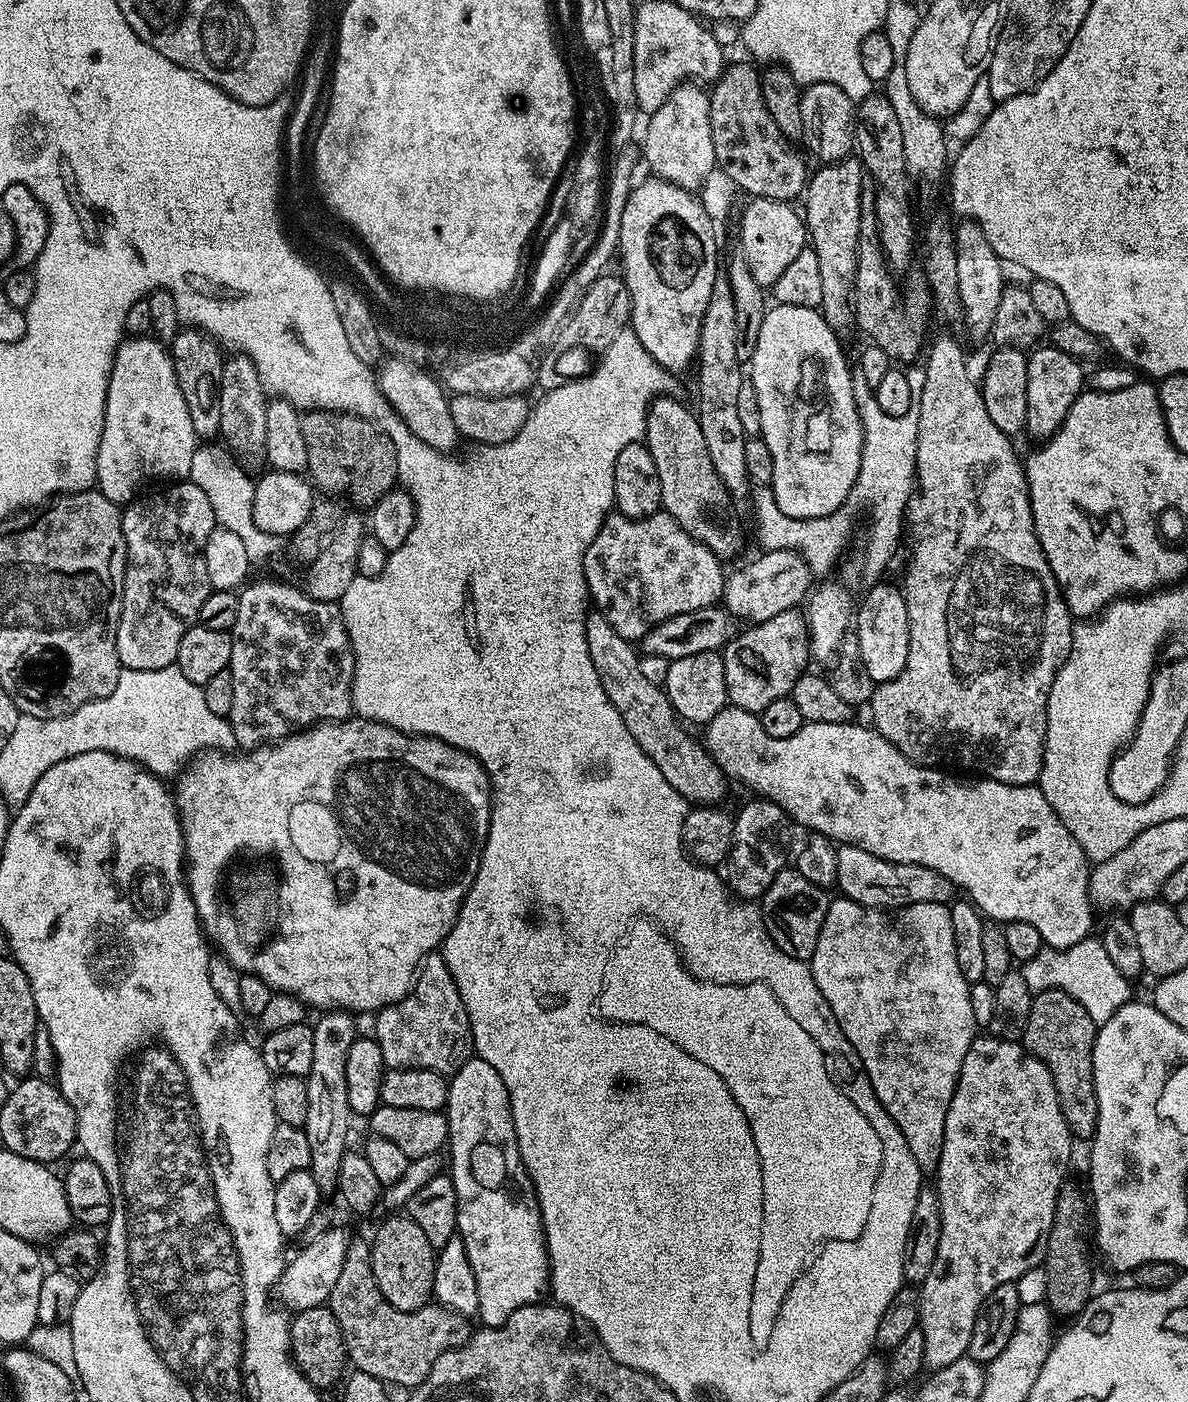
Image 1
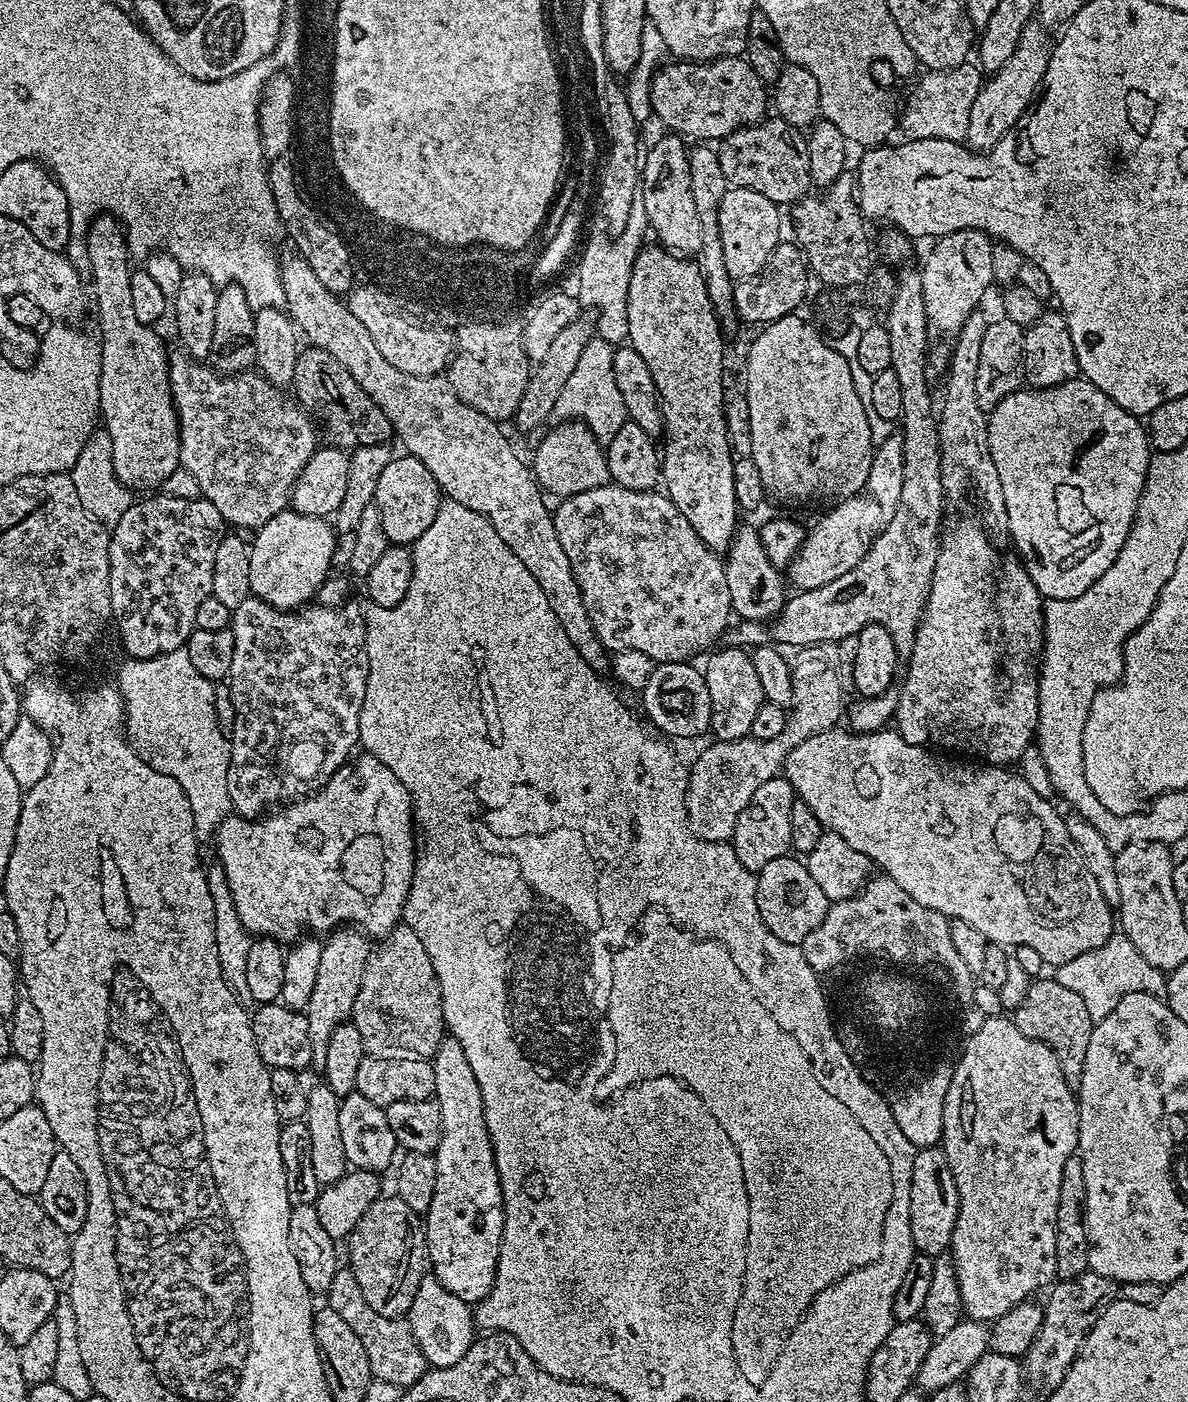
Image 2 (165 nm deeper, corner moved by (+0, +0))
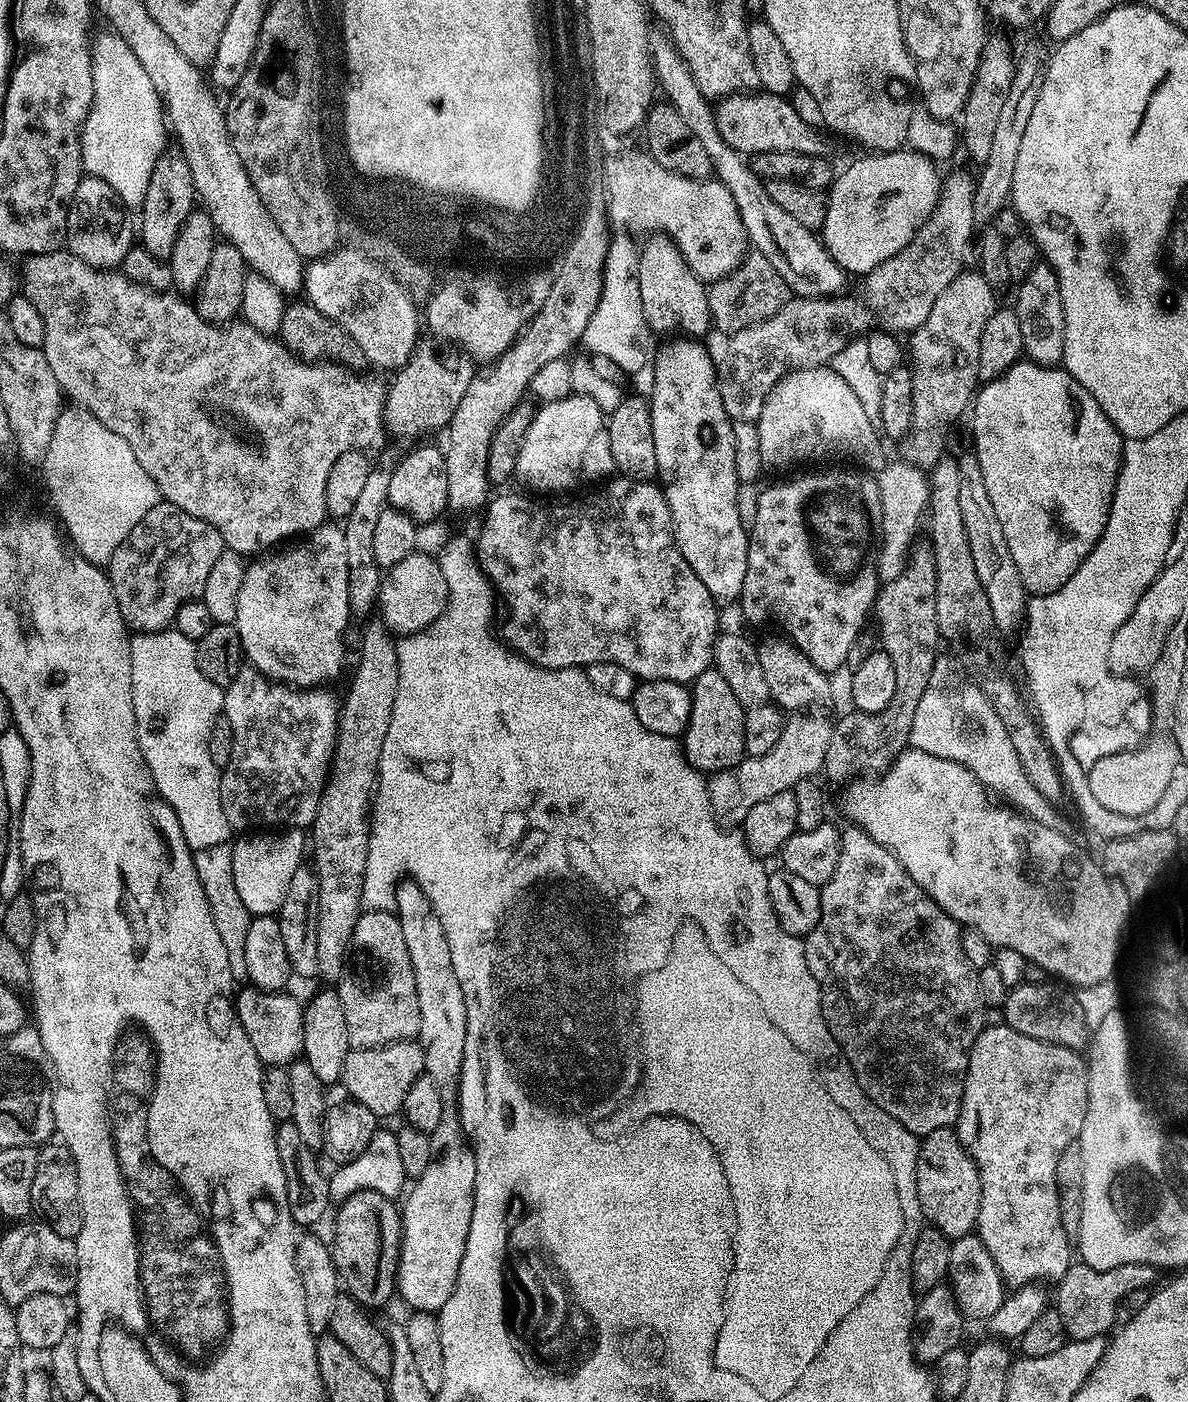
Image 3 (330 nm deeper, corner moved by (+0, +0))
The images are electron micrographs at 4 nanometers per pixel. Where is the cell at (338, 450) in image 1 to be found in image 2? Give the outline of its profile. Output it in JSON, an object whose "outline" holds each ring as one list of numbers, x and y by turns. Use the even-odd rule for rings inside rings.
{"outline":[[308,346,305,349,294,362,294,378,290,388,296,403,322,421,323,439,325,436,331,447,345,450,359,448,362,444,384,444,387,436,393,435,392,424,386,414,382,414,374,398,370,398,370,394,366,394,354,378,350,378,350,370,346,370,338,358,330,358,330,354,321,348]]}

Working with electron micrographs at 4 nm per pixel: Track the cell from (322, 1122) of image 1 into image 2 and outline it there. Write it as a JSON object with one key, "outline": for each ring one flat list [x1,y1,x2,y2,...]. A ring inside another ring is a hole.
{"outline":[[352,926,335,929,325,940,328,941,320,944,322,962,318,962,318,979,306,1009,310,1026,312,1064,316,1066,323,1066,326,1062,326,1046,330,1046,330,1034,334,1034,338,1026,351,1021,354,998,358,998,362,986,362,974,366,974,368,958,374,951,369,937]]}

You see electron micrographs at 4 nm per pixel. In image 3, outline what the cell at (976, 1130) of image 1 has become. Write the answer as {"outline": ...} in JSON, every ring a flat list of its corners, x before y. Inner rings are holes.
{"outline":[[1005,1023,993,1028,984,1027,978,1034,970,1050,954,1131,976,1163,980,1179,980,1209,975,1235,980,1236,986,1250,990,1250,990,1258,994,1258,994,1266,998,1266,1009,1289,1058,1281,1074,1263,1074,1248,1066,1230,1062,1230,1062,1218,1058,1214,1056,1167,1062,1150,1080,1135,1087,1101,1088,1066,1077,1049,1018,1034,1018,1030]]}

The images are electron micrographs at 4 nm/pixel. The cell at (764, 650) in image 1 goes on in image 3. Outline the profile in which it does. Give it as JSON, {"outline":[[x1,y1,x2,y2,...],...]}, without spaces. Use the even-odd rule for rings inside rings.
{"outline":[[708,667,690,685,690,722,682,737,684,756,690,766,701,774,721,772,735,768,746,753,744,750,744,714,745,708,734,698,734,690,726,686,726,678,718,674,715,667]]}

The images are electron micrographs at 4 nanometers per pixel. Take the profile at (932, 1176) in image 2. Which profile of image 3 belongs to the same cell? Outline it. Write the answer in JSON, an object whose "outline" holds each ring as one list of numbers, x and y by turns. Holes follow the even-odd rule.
{"outline":[[952,1128,934,1130,920,1140,916,1163,916,1189,920,1215,949,1240,969,1235,976,1227,980,1209,980,1179,976,1163,962,1146]]}

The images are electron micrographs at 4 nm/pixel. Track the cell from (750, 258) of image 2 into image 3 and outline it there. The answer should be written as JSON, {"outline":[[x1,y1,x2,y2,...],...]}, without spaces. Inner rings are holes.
{"outline":[[647,151,641,152,616,152,613,156,610,154,603,157,603,181,604,194,607,200,608,223,613,229,619,230,624,234,631,234,633,237,640,238,645,234,663,234,670,237,678,246,678,250,682,254,682,258,686,258,686,262,690,266,690,270,694,270,694,274,698,279,711,282,726,278,739,264,744,261,746,253,749,251,748,235,742,226,742,214,738,214,738,206,734,206,734,198,730,195,730,190,726,190,726,186,715,178,706,180,691,180,682,174,674,174,674,170,666,170,666,166,662,166,657,160]]}

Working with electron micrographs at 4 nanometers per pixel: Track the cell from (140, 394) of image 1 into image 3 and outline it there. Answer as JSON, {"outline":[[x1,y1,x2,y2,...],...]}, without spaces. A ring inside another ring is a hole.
{"outline":[[81,175,78,190,74,190,74,198,68,207,67,251,95,268,119,269,128,251,134,247,134,224,128,221,128,216,129,209,124,207,120,195,105,180]]}

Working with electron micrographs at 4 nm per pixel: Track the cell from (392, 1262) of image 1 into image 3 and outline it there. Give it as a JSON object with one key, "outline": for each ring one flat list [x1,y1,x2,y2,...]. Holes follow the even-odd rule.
{"outline":[[358,1190,358,1194,350,1194,350,1198,339,1201,336,1212,336,1225,332,1228,332,1261,336,1272,340,1275,341,1285,347,1295,365,1309,380,1308,391,1296,394,1296,396,1279,396,1263,400,1257,400,1213,389,1197,378,1194,374,1190]]}

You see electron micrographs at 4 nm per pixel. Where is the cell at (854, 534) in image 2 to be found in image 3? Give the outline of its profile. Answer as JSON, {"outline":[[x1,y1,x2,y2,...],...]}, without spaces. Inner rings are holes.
{"outline":[[896,458,893,464,885,466,878,472,876,481,882,494,882,510,884,511,884,535,880,546,878,571,885,581,894,579,908,563,913,551,912,543,916,540,916,531,921,531,929,511,930,476,925,469,916,468,903,458]]}

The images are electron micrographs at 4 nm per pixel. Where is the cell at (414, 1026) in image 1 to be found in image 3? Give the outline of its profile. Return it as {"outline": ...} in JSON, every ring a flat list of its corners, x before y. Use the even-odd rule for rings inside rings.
{"outline":[[361,911,348,943,346,967,340,972,334,987,346,1014,346,1034,352,1048,377,1048,395,1040,416,1040,420,1035,422,1014,418,1014,418,990,414,982,414,966,410,966,410,950,402,938,400,920,391,911]]}

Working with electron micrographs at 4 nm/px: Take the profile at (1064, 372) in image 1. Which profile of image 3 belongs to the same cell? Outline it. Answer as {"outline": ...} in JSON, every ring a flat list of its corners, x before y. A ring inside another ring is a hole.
{"outline":[[1037,262,1032,270,1026,274,1024,280,1019,281,1016,292,1016,304,1014,311,1018,318,1018,327,1022,329,1022,346,1024,356,1033,364,1041,364,1047,368,1055,368,1064,359,1064,347,1066,346,1066,314,1062,306,1062,294,1058,286,1058,274,1050,265]]}

